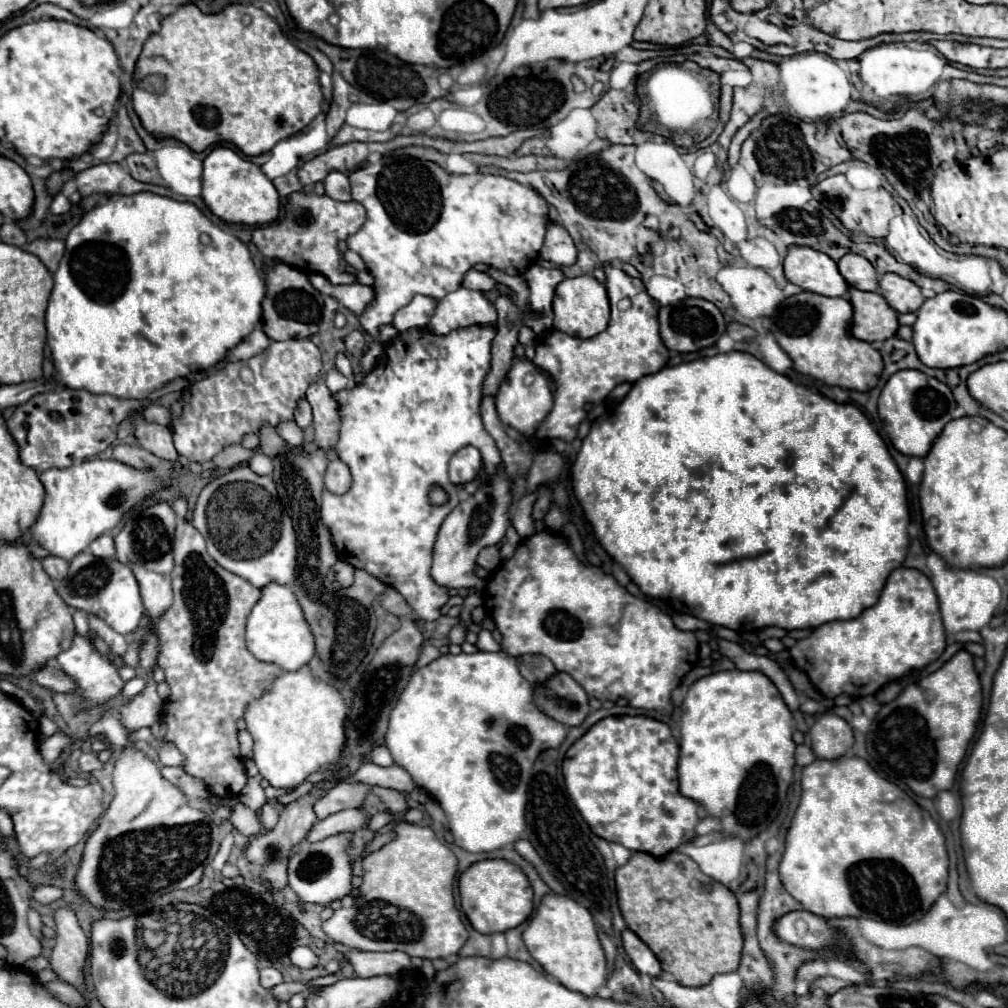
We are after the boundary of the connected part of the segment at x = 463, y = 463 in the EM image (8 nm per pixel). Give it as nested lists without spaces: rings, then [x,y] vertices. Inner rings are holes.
[[[463,447],[459,449],[449,463],[449,479],[455,485],[465,485],[479,475],[481,467],[481,453],[477,447]]]

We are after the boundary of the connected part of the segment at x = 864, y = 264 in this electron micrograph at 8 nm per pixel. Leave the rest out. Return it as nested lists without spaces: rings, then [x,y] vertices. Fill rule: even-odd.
[[[847,253],[845,257],[839,259],[839,271],[845,277],[845,281],[859,289],[859,291],[877,291],[877,271],[873,269],[873,265],[855,253]]]

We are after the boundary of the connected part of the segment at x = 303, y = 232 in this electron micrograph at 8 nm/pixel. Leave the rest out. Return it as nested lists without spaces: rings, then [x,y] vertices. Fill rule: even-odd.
[[[293,193],[287,203],[287,217],[269,227],[259,227],[253,233],[253,243],[257,249],[269,257],[283,261],[291,267],[303,269],[305,273],[321,273],[329,279],[331,285],[349,285],[355,283],[355,275],[341,271],[339,268],[342,254],[338,242],[347,239],[365,223],[365,207],[357,201],[341,203],[329,197],[317,197],[313,193]]]

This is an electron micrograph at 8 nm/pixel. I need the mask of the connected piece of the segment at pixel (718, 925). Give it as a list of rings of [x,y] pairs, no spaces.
[[[677,851],[655,859],[649,853],[635,853],[627,865],[619,867],[615,873],[617,897],[623,919],[627,927],[657,955],[663,973],[673,975],[673,979],[687,987],[707,985],[717,973],[731,973],[739,967],[741,959],[741,927],[739,927],[739,907],[735,895],[721,883],[707,877],[699,865]]]

